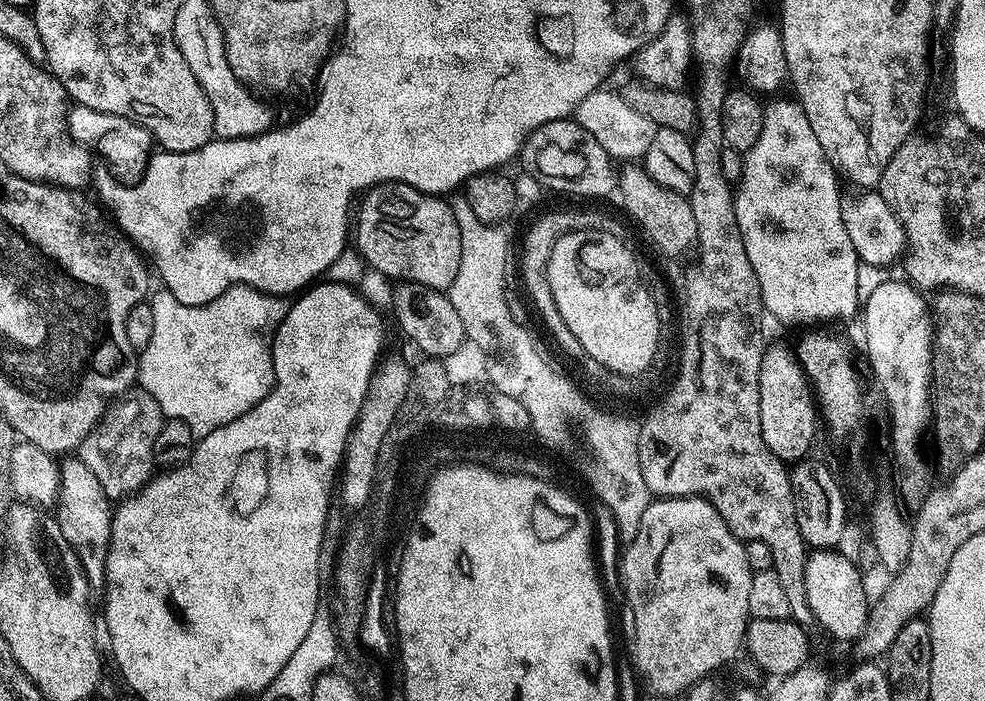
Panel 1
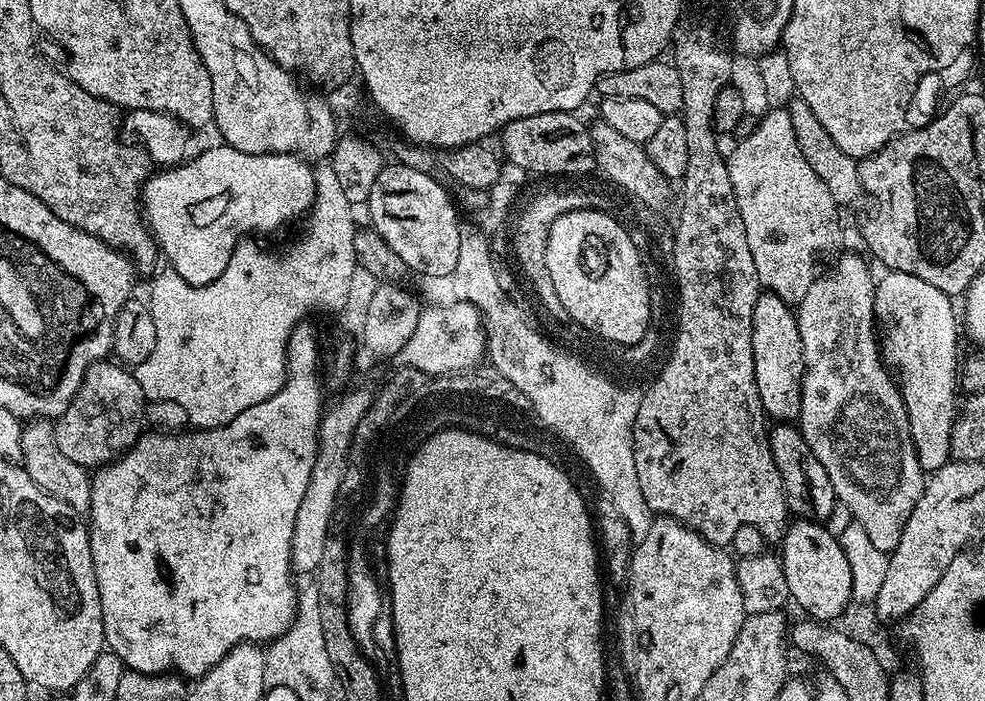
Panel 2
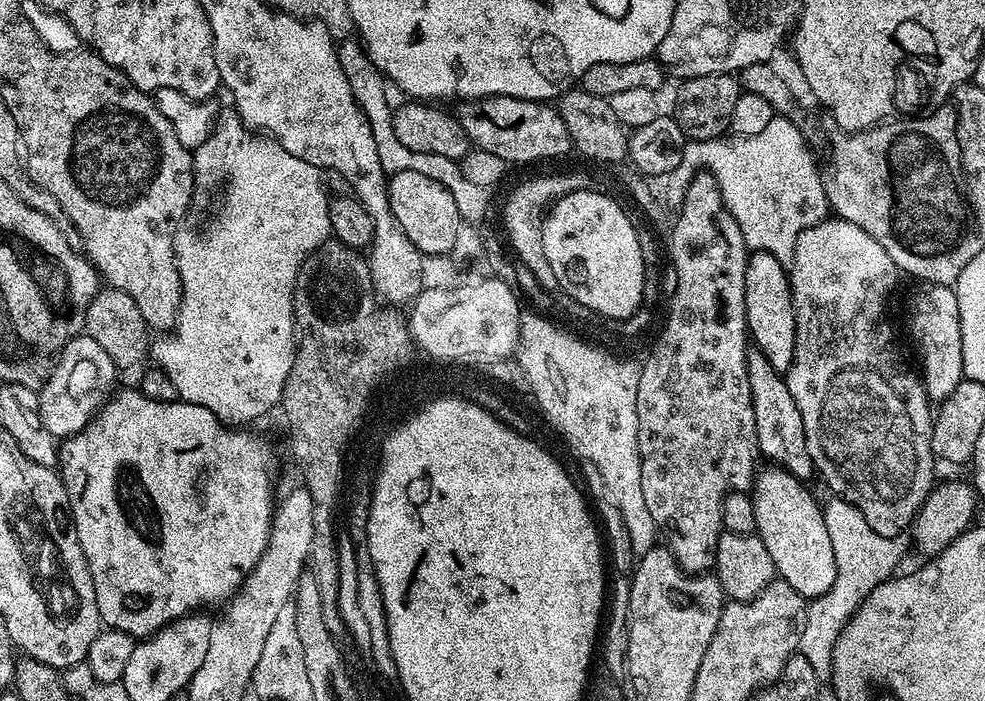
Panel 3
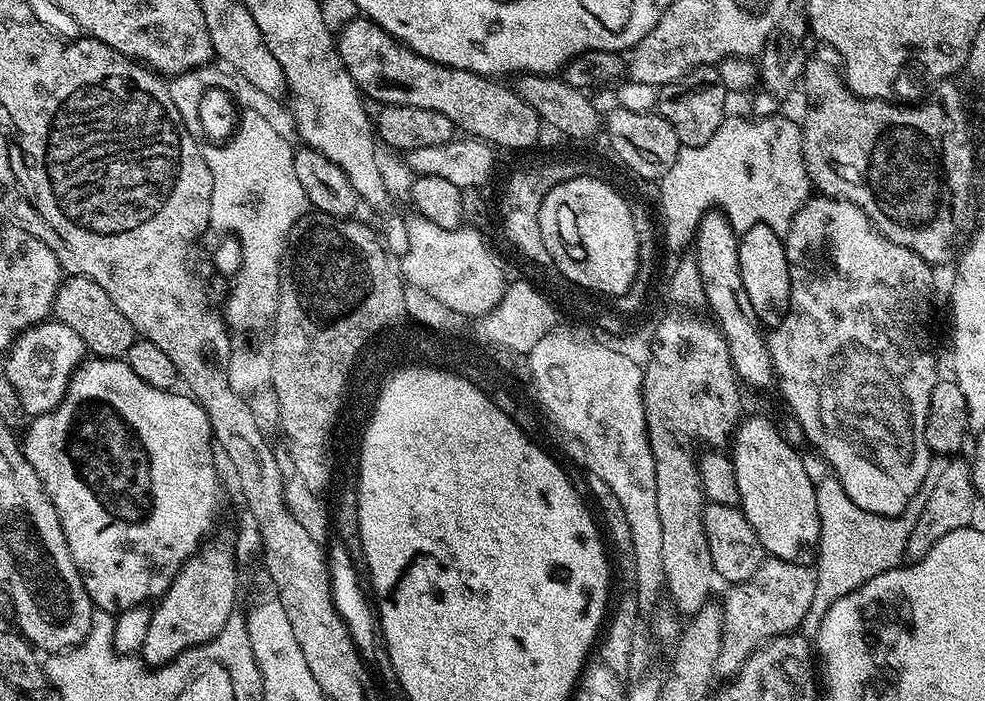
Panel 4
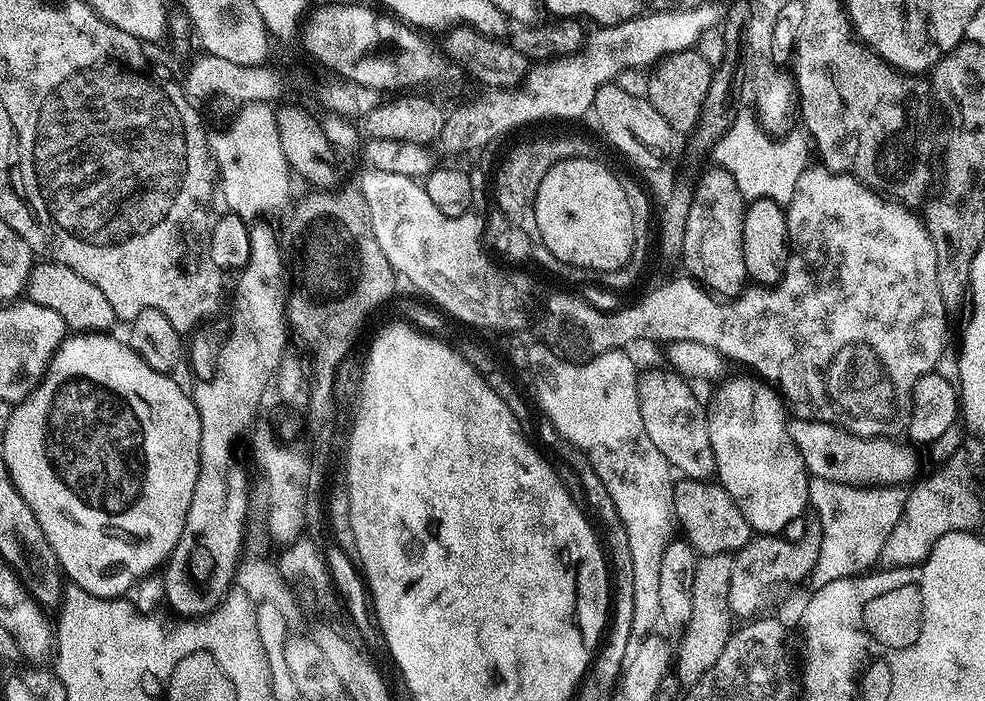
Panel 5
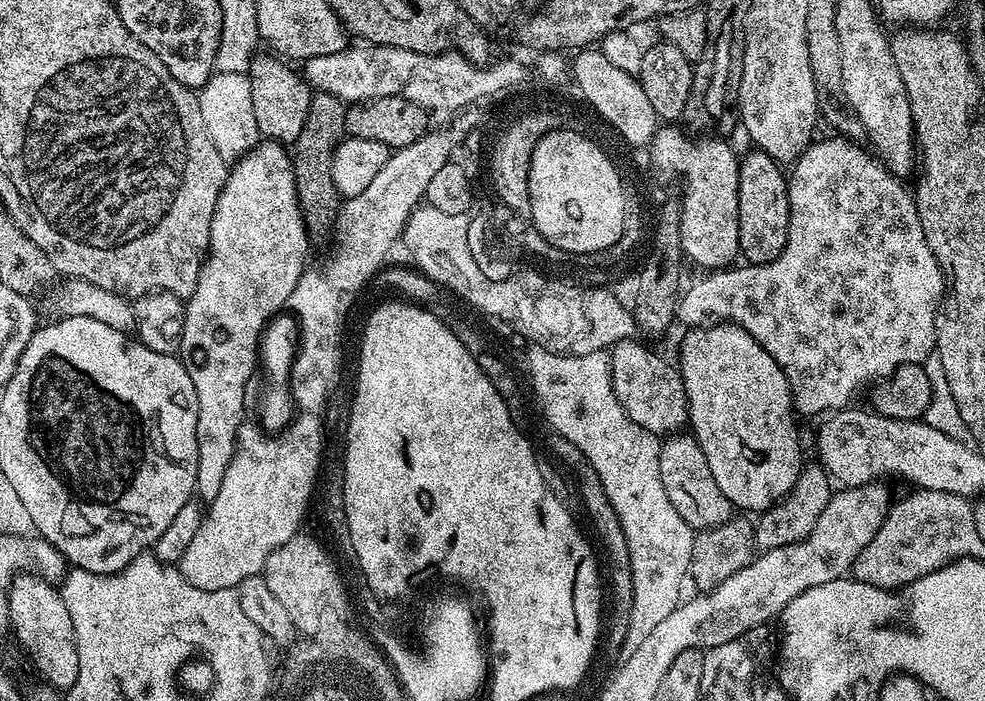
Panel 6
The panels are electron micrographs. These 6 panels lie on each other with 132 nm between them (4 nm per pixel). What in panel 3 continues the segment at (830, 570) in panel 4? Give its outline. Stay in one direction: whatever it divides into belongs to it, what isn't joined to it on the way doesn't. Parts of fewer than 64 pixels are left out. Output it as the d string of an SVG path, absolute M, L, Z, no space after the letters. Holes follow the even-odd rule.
M832 498L829 504L823 505L824 521L826 522L826 531L830 534L830 546L834 546L834 566L836 567L836 577L834 586L826 590L826 594L808 600L808 609L806 610L806 630L802 630L800 639L799 655L814 666L814 674L818 674L821 682L827 681L832 674L832 651L842 634L844 625L848 619L855 614L862 606L862 602L869 596L875 588L882 582L893 579L896 567L900 564L900 559L904 556L904 551L910 548L910 540L907 535L903 536L883 536L875 532L862 518L862 514L850 502L839 498Z

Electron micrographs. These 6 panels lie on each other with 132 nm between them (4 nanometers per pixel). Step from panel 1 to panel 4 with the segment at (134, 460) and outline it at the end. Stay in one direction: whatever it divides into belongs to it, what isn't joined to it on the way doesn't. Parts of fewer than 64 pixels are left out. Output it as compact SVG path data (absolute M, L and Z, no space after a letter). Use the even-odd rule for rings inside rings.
M49 318L43 324L27 328L5 356L8 357L3 357L2 363L6 368L6 378L10 378L10 386L18 390L25 417L35 418L45 416L62 402L70 378L86 359L86 345L70 326Z

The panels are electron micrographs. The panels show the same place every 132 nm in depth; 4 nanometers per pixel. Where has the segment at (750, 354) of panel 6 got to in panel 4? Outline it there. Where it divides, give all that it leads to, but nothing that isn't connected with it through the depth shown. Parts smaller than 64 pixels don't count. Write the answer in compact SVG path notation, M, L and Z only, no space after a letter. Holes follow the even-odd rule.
M764 416L741 419L730 441L734 478L738 478L739 507L750 522L765 553L778 560L796 560L804 544L815 545L820 538L816 484L783 431Z

